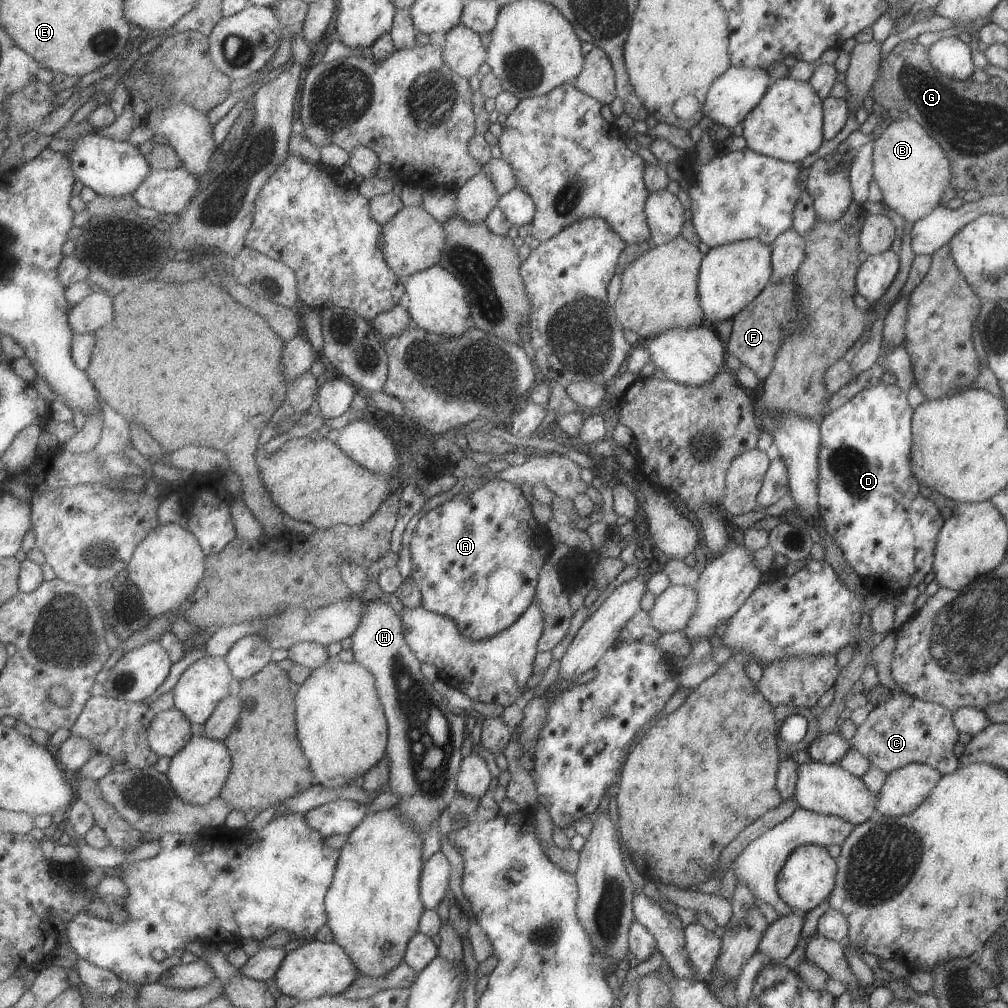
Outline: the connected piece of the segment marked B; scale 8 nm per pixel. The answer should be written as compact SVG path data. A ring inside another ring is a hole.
M891 116L890 125L874 142L873 179L880 187L883 202L908 222L915 223L940 206L952 180L952 168L940 144L909 116Z

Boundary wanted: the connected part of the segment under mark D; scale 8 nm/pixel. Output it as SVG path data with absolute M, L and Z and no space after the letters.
M884 383L876 386L864 387L856 396L850 398L836 410L825 415L824 420L819 425L821 432L820 458L818 459L819 478L818 480L818 504L820 504L820 515L824 520L824 528L828 536L836 542L840 552L844 554L844 560L848 566L862 578L864 585L869 591L881 592L883 595L897 595L901 592L917 587L924 582L924 578L933 568L935 559L935 546L940 534L940 529L944 526L944 518L940 513L938 506L929 498L922 496L920 493L920 483L912 474L911 467L911 448L913 444L912 432L913 409L908 403L907 393L905 393L897 384L887 385Z

